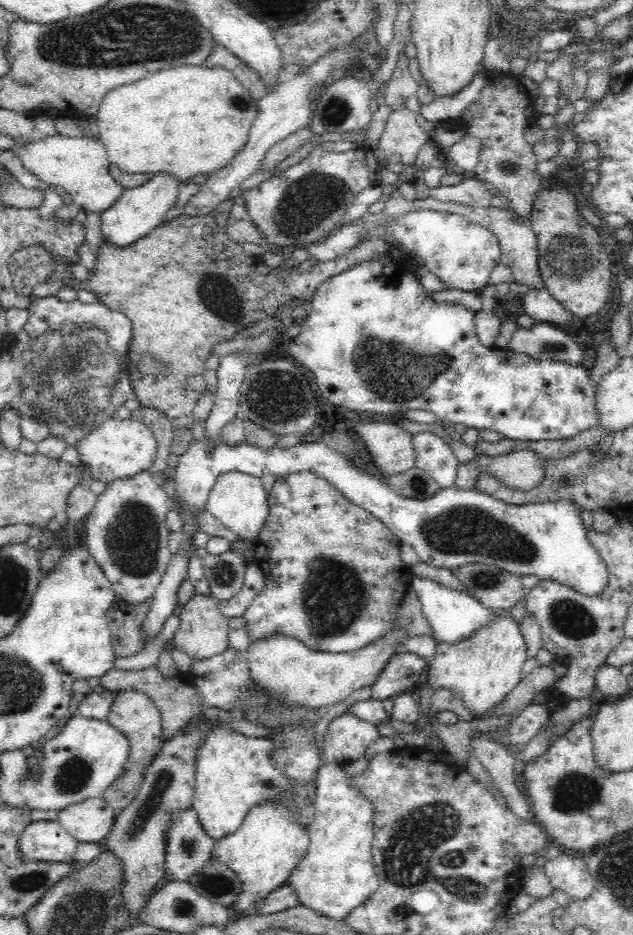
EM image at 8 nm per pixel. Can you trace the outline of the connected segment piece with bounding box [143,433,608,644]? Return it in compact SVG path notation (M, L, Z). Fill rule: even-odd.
M206 433L202 439L191 440L188 450L180 454L174 468L173 478L180 496L179 513L184 519L185 540L151 598L152 606L143 625L145 644L160 632L166 618L176 613L176 591L182 580L187 578L187 564L193 556L188 550L189 542L186 539L197 532L192 512L205 510L206 496L212 490L218 474L224 472L244 472L255 477L279 477L300 472L318 476L323 482L336 487L352 504L382 521L400 544L412 546L420 557L420 563L447 570L466 563L494 564L522 577L534 574L539 579L568 585L590 597L600 595L605 585L608 585L607 566L587 540L580 509L572 501L562 499L545 503L508 504L487 492L480 492L476 487L462 490L455 484L440 488L430 498L416 500L400 496L387 485L386 480L365 471L363 463L346 457L322 440L301 441L289 447L272 444L270 448L262 448L250 444L245 438L238 444L226 444L220 436L218 444L215 444Z

